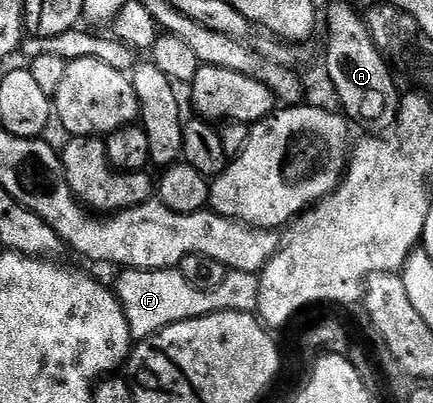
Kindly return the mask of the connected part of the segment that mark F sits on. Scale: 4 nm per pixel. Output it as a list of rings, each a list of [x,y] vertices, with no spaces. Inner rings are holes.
[[[127,269],[119,272],[116,296],[128,319],[131,338],[141,339],[158,333],[164,327],[210,313],[254,313],[258,308],[259,274],[244,271],[227,272],[216,291],[200,291],[173,269]]]

